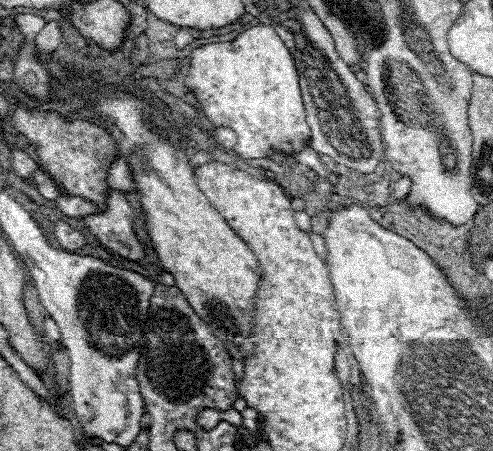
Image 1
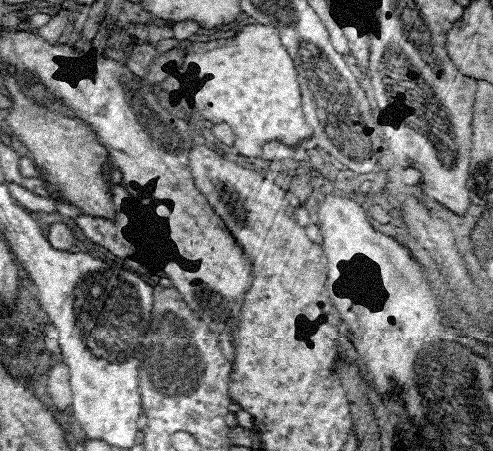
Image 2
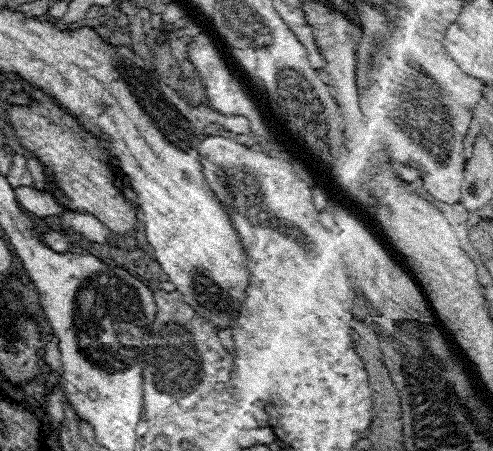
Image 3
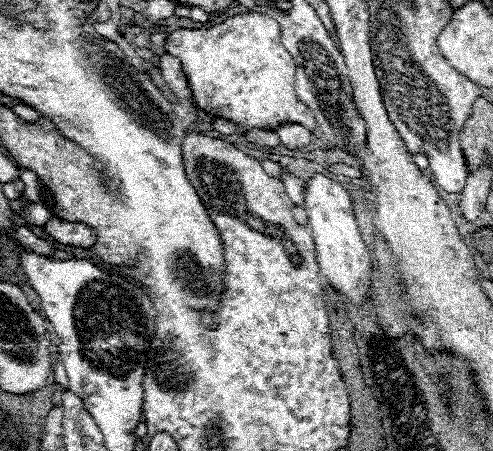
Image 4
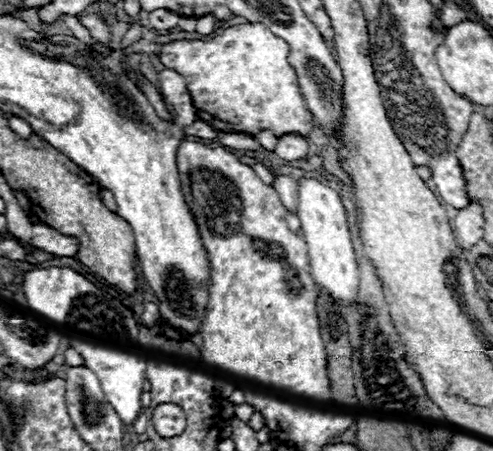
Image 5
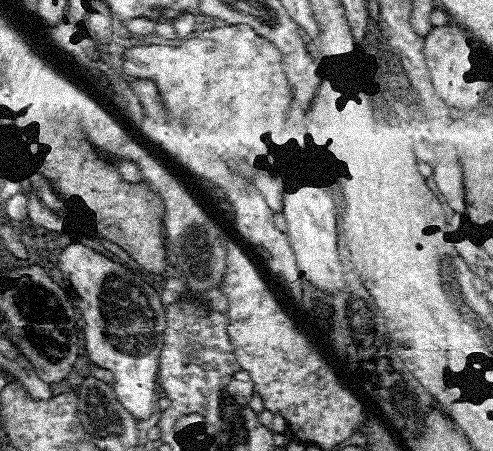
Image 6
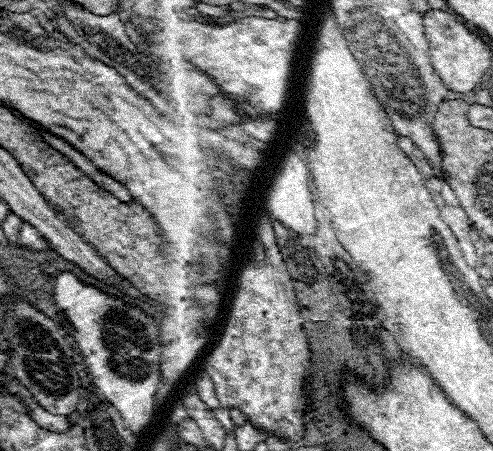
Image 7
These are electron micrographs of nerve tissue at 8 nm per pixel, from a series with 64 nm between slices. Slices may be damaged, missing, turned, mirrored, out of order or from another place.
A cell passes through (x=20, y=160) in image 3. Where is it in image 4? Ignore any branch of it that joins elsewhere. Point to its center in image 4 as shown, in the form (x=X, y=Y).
(x=11, y=191)

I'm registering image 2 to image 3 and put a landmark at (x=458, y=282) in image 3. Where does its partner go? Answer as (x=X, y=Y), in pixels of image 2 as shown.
(x=460, y=286)

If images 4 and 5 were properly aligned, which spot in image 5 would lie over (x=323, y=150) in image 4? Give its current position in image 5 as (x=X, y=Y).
(x=324, y=163)

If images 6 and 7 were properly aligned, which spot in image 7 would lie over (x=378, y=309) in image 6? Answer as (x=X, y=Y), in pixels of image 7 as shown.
(x=368, y=274)

